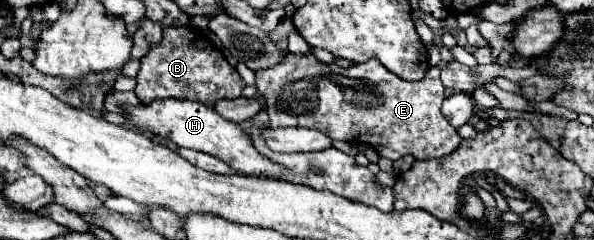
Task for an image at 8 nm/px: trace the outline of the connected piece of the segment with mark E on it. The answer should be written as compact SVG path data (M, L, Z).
M287 55L279 65L271 67L271 71L267 69L259 69L255 73L255 79L257 79L257 89L259 93L265 95L267 99L267 113L269 113L269 127L309 127L309 129L319 129L323 133L327 133L331 139L335 141L347 141L347 143L363 143L363 145L371 145L379 155L383 157L389 157L389 159L401 159L405 155L413 155L415 159L433 159L433 157L445 157L445 155L451 155L451 151L455 151L459 145L461 145L461 135L457 133L457 129L443 117L441 113L441 105L445 101L445 89L441 85L439 79L423 79L423 81L405 81L397 75L393 75L391 71L387 71L377 59L369 59L365 63L357 63L357 65L351 65L347 69L339 67L339 65L325 65L321 61L317 61L313 55Z

